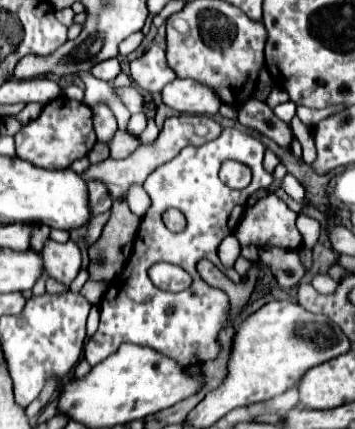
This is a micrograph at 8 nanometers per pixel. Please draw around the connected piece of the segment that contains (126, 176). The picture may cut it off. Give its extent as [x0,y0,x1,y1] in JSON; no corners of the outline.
[81,115,223,197]

